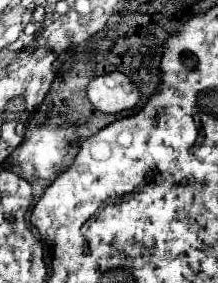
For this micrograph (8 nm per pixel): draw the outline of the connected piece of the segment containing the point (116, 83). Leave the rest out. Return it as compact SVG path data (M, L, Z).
M111 72L91 80L87 88L87 98L99 112L117 114L135 108L141 100L141 90L123 72Z

